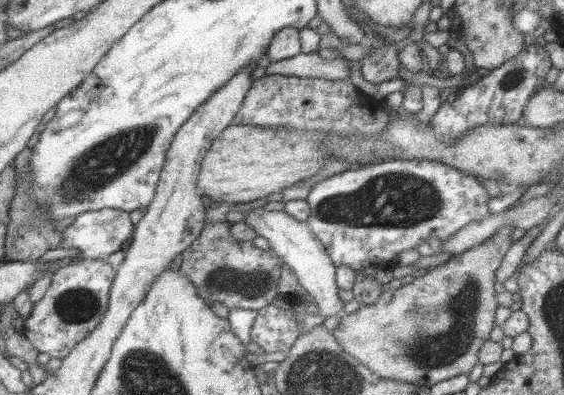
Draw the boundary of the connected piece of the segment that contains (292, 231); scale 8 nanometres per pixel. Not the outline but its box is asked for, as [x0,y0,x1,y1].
[243,207,344,318]

